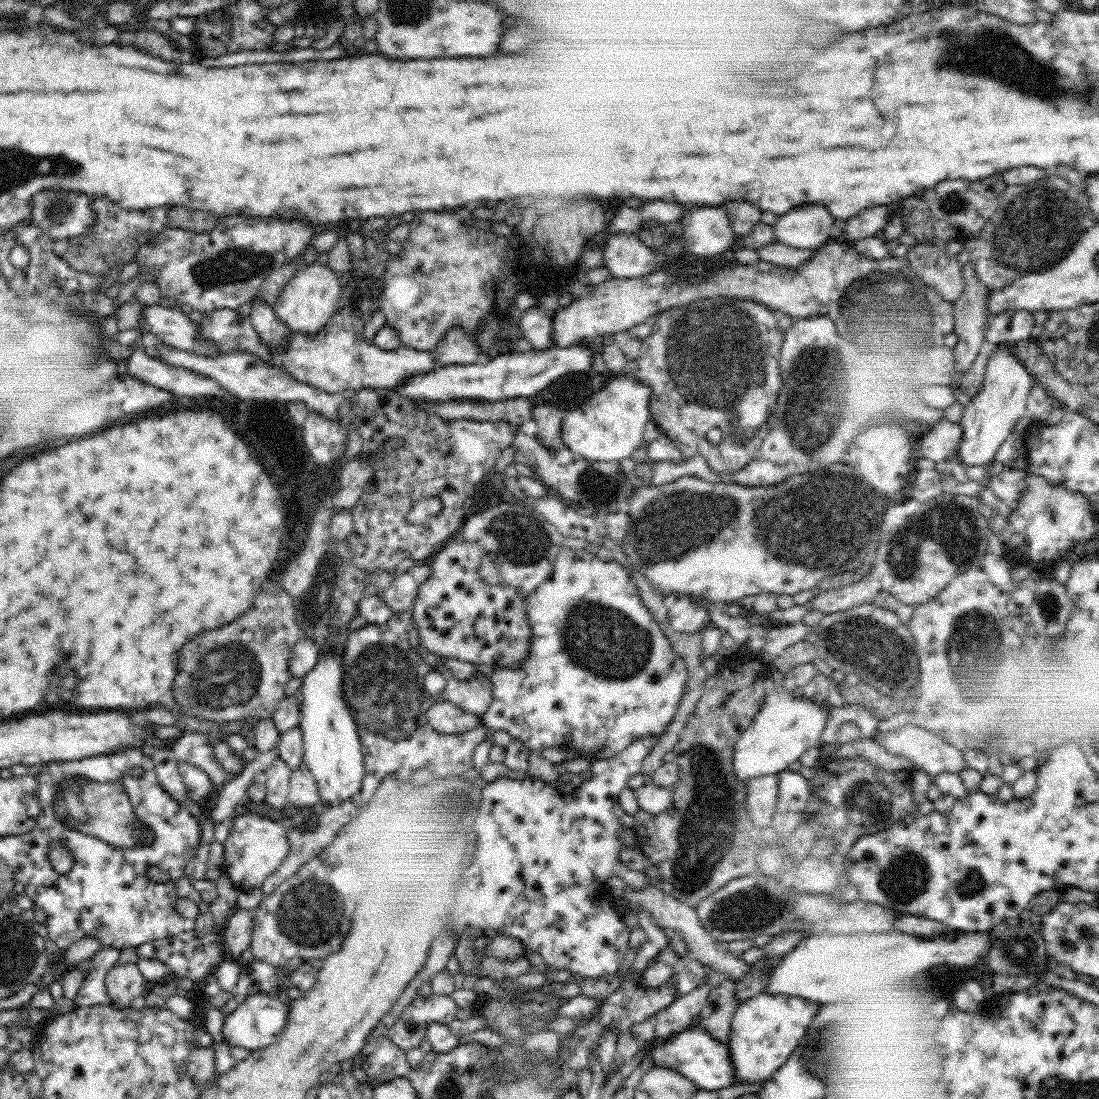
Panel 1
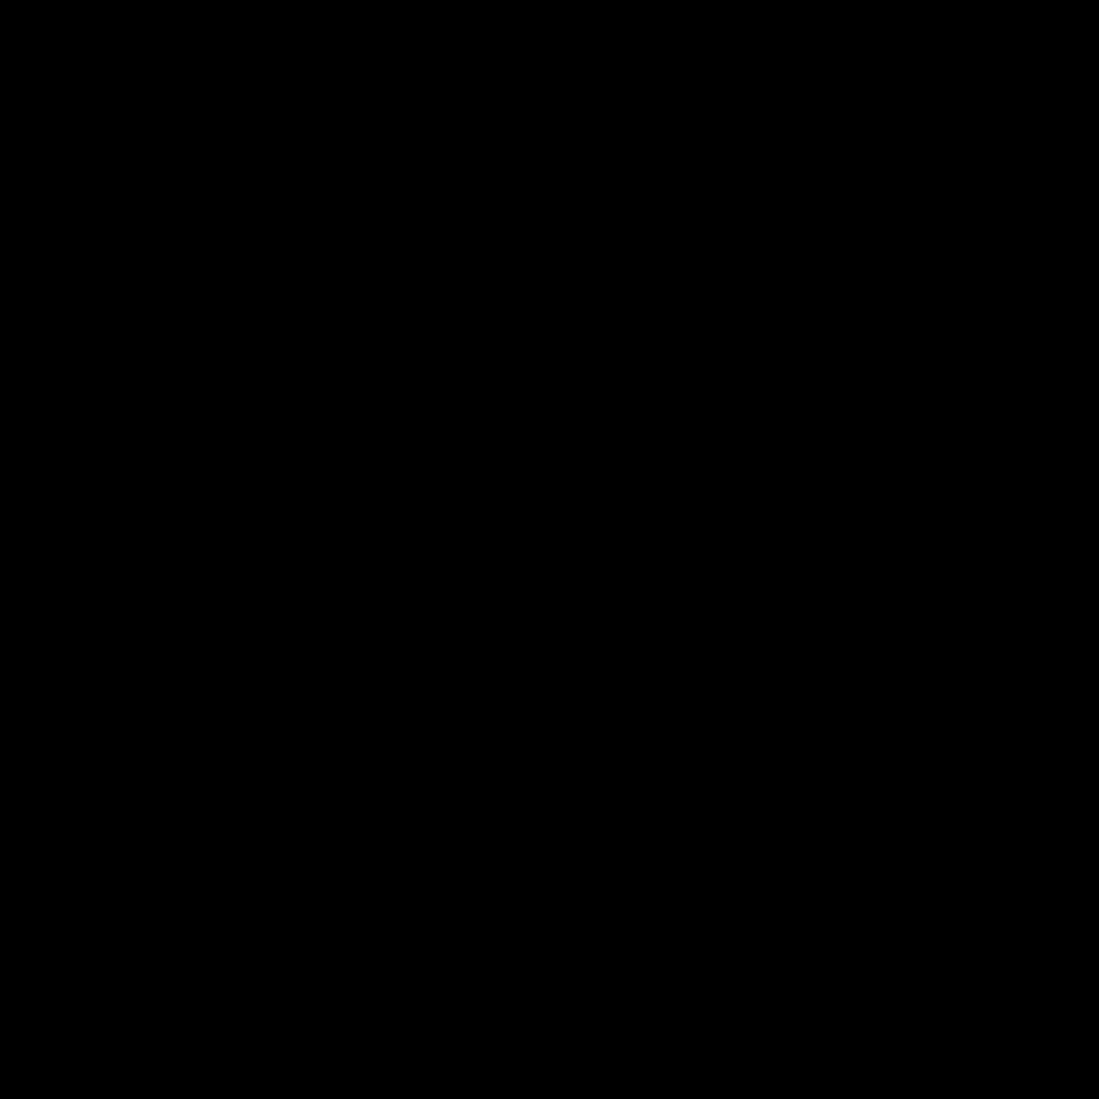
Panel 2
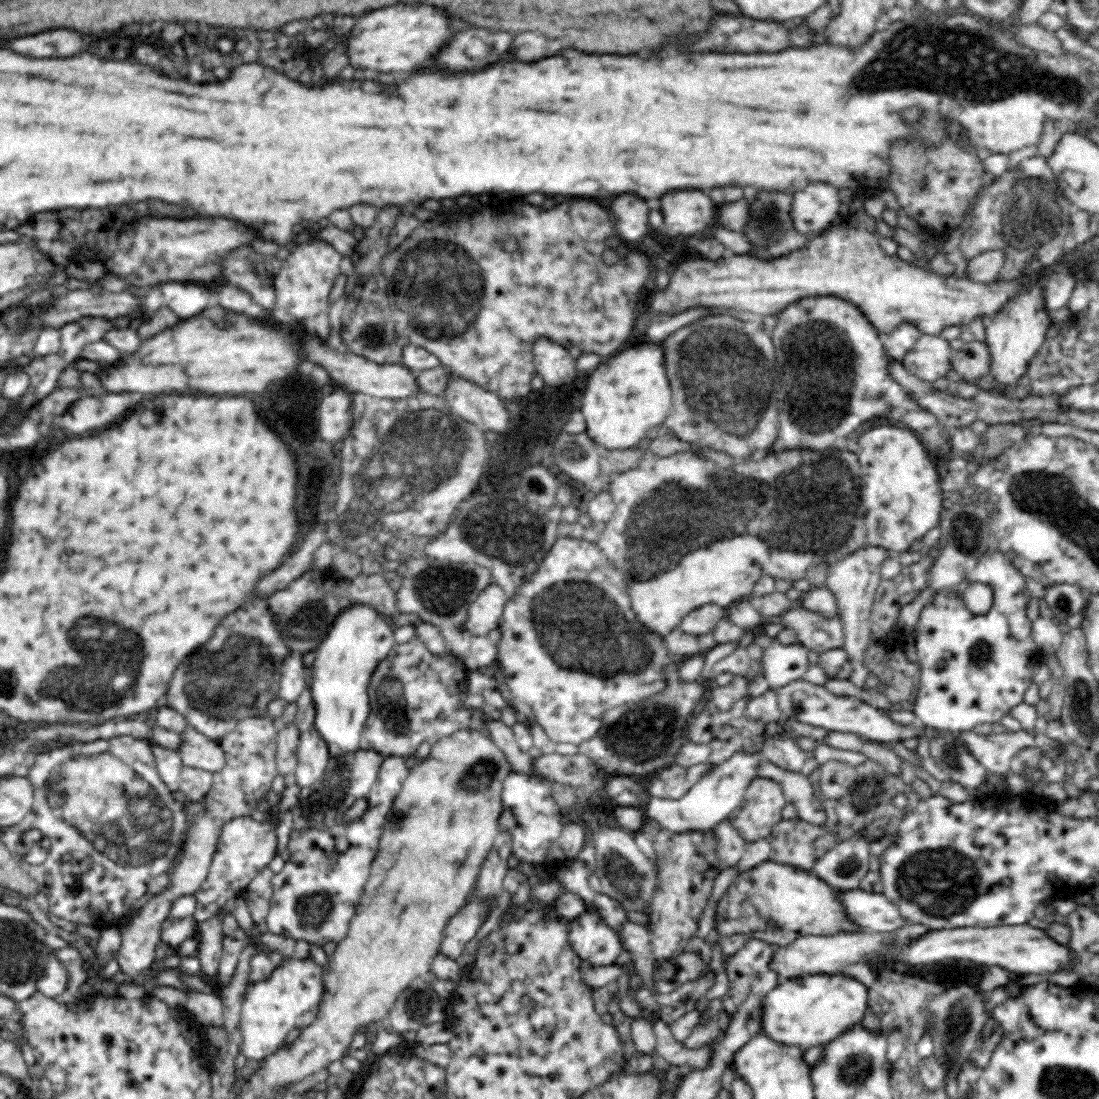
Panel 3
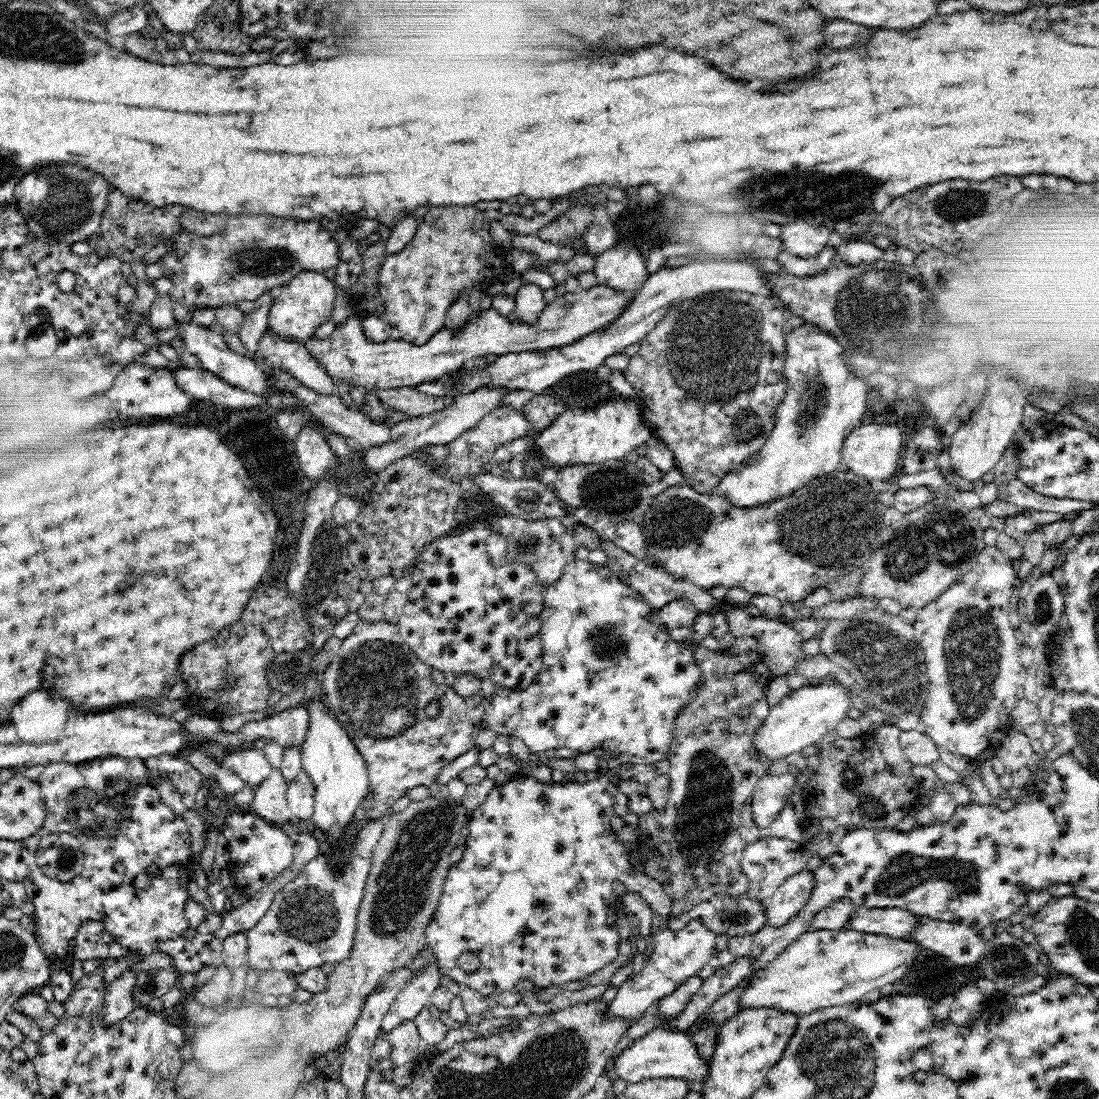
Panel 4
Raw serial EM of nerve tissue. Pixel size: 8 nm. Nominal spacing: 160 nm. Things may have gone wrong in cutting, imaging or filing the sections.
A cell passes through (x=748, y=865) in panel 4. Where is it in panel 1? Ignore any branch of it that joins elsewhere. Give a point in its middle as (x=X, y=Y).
(x=772, y=859)

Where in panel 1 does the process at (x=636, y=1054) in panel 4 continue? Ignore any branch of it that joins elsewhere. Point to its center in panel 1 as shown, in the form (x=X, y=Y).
(x=694, y=1054)

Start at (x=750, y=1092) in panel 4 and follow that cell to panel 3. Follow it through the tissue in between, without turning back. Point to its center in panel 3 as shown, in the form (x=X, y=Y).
(x=809, y=1012)

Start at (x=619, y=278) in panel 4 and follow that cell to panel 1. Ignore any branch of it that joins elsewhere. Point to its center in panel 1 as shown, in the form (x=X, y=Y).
(x=624, y=256)

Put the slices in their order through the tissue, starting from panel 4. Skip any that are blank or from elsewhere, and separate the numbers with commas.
4, 1, 3

